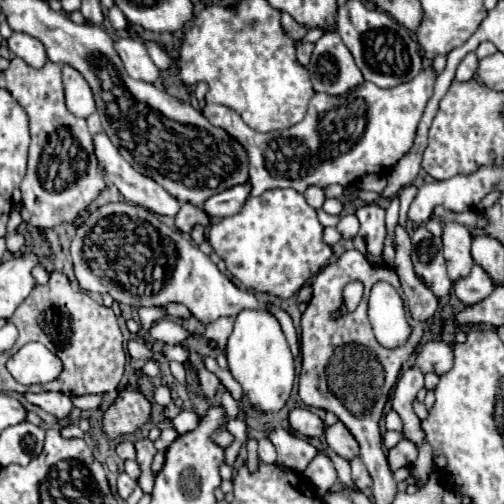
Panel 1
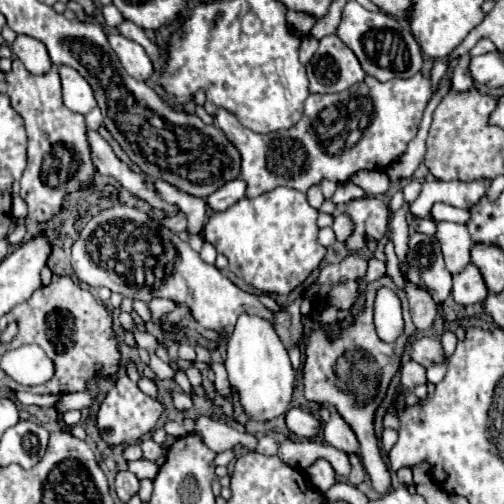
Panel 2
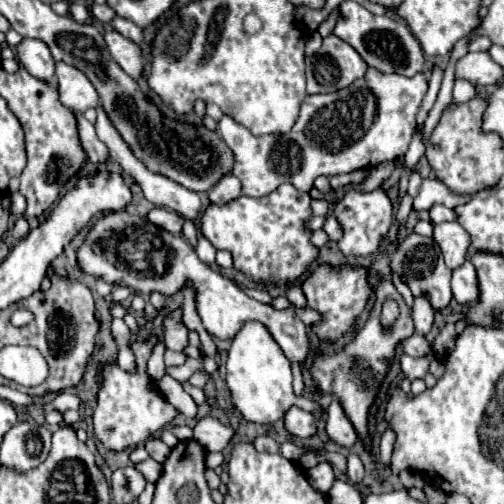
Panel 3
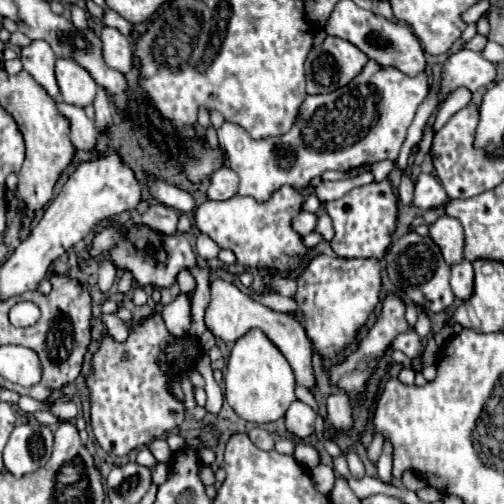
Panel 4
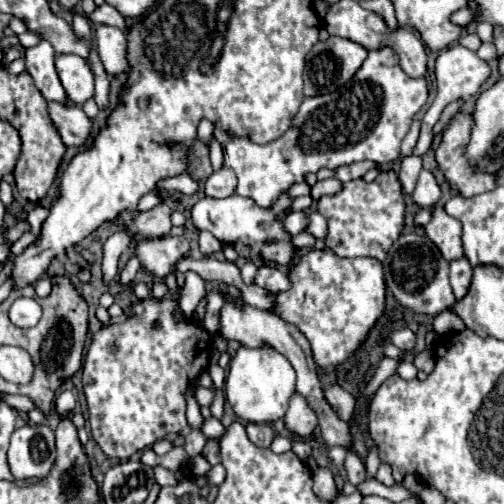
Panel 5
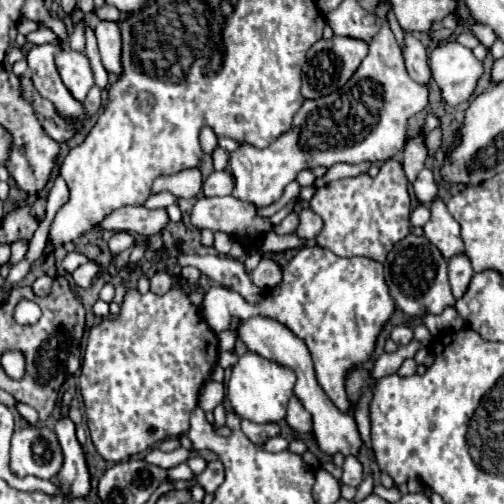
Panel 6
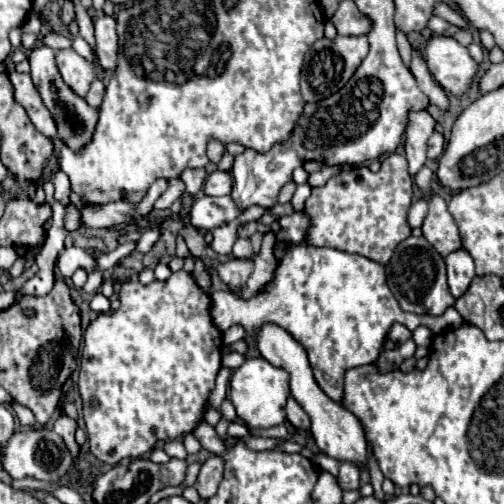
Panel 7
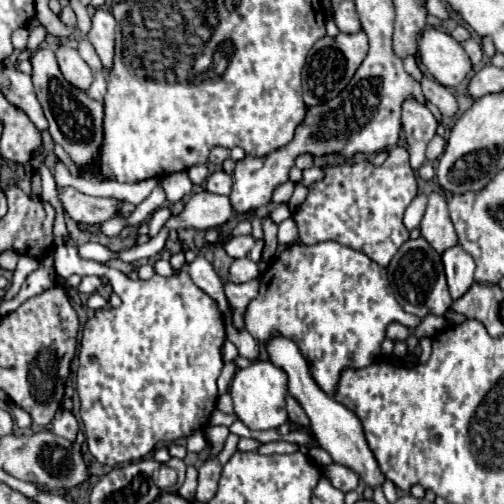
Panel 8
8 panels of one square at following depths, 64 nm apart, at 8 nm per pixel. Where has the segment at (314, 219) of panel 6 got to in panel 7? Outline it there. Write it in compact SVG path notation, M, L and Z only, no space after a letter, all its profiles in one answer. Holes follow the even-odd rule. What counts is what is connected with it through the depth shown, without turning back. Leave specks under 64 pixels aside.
M300 210L300 212L294 212L292 216L282 216L280 226L282 230L278 232L278 240L290 240L294 244L302 244L308 236L312 220L304 210Z

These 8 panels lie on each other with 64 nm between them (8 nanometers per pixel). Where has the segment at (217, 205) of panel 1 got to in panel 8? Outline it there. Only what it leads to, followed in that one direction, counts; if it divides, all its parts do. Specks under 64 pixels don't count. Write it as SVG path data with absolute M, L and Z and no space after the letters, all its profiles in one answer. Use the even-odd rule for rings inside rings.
M218 170L214 174L208 176L204 188L212 194L230 194L230 188L232 188L232 178L224 172L224 170Z

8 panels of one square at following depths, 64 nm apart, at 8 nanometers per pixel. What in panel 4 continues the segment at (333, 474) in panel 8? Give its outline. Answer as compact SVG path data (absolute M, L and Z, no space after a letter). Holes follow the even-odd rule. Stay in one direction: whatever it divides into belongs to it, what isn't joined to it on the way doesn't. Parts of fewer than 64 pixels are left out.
M348 452L346 454L346 458L348 458L348 468L350 468L350 474L352 474L352 478L364 478L364 464L362 464L362 460L356 456L356 452Z

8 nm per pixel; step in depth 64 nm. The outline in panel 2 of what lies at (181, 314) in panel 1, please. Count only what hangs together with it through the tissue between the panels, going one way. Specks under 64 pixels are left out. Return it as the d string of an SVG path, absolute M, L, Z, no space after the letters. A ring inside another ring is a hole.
M154 298L148 306L150 306L154 318L160 318L160 316L164 316L176 308L176 304L172 300L162 300L162 298Z

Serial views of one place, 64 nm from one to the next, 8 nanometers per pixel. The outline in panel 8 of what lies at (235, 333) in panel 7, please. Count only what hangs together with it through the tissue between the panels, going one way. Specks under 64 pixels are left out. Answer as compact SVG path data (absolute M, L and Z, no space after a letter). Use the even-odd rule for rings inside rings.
M260 276L244 282L244 284L232 284L226 282L226 298L234 308L234 316L232 316L232 324L236 330L244 328L244 308L250 304L250 300L254 300L258 296L258 286L260 286Z

